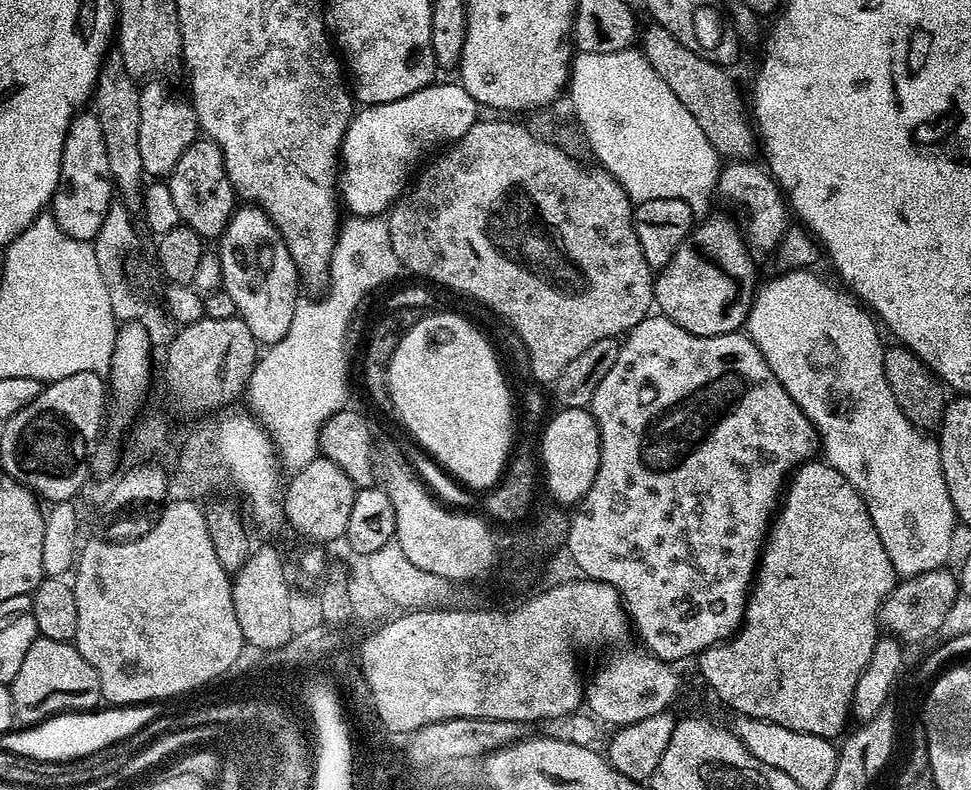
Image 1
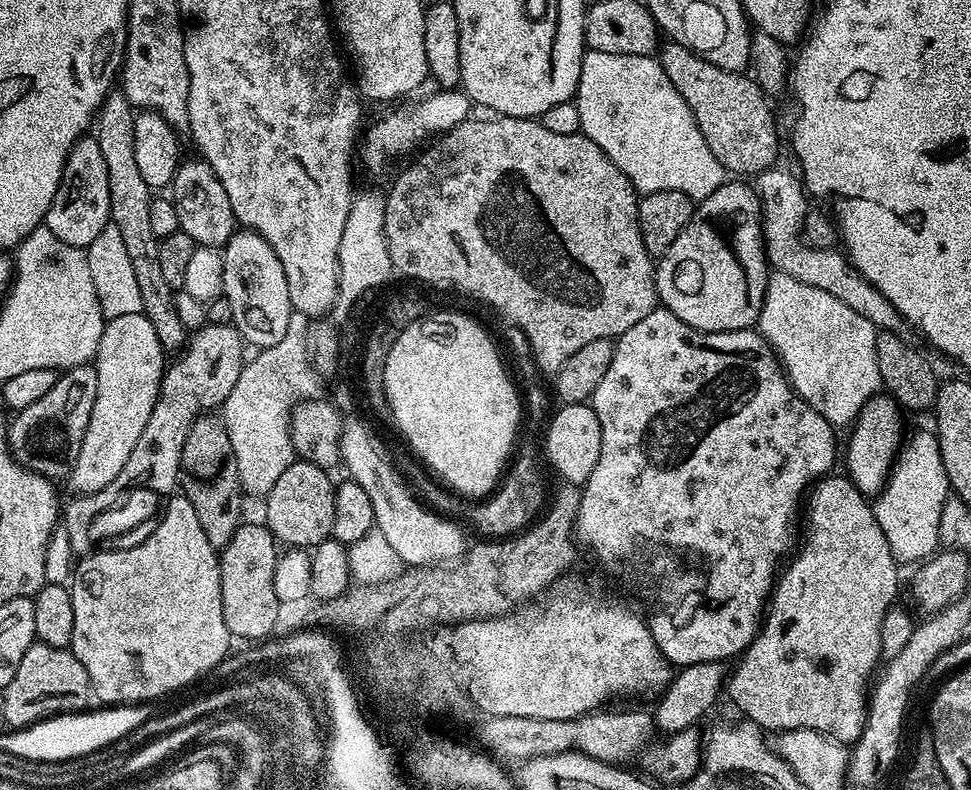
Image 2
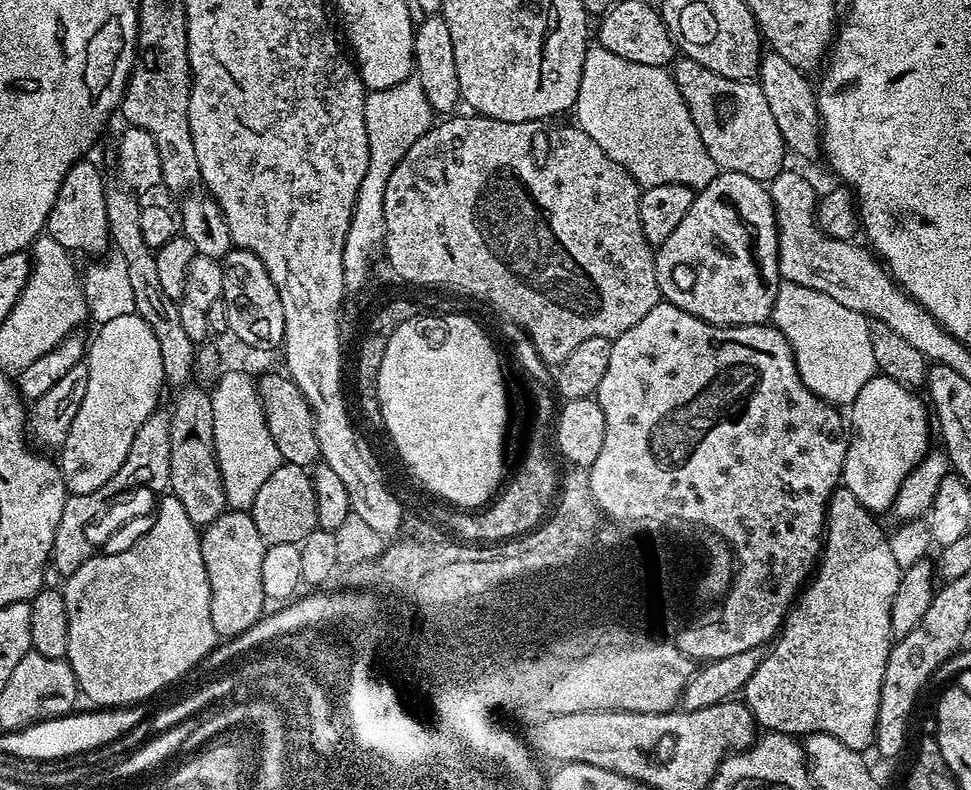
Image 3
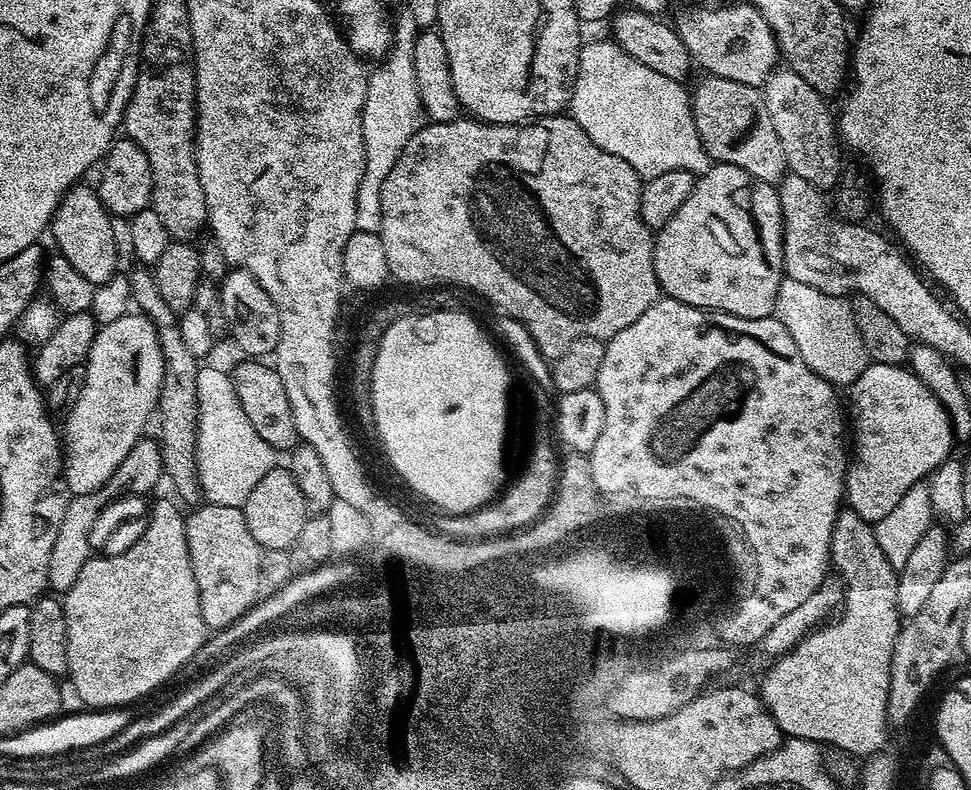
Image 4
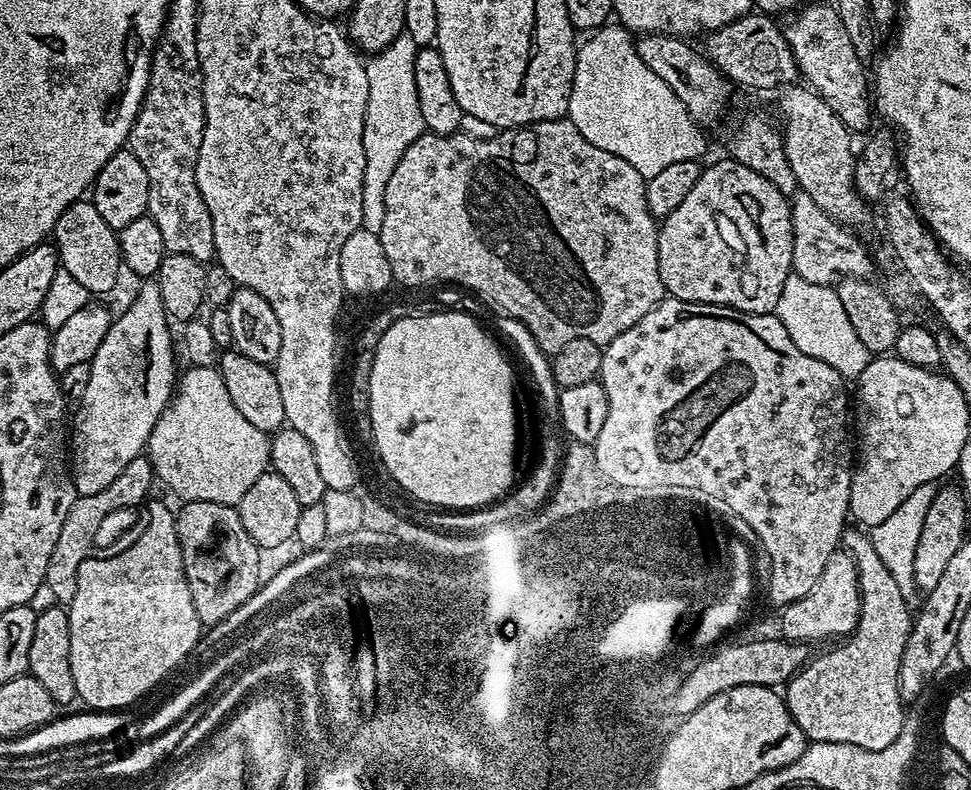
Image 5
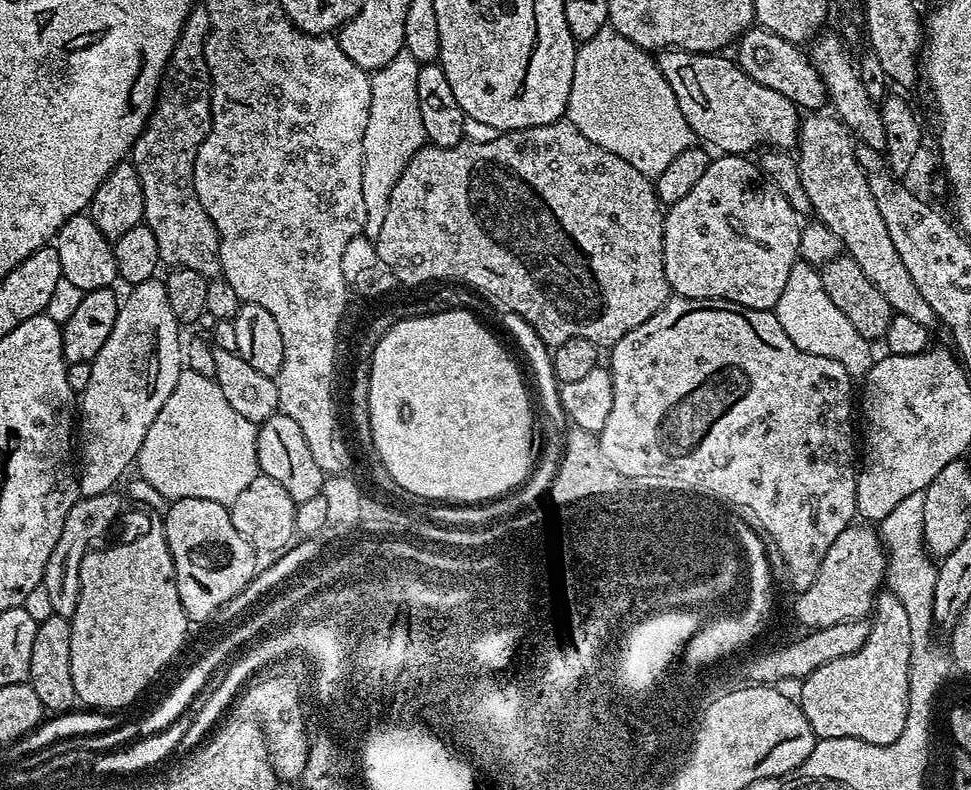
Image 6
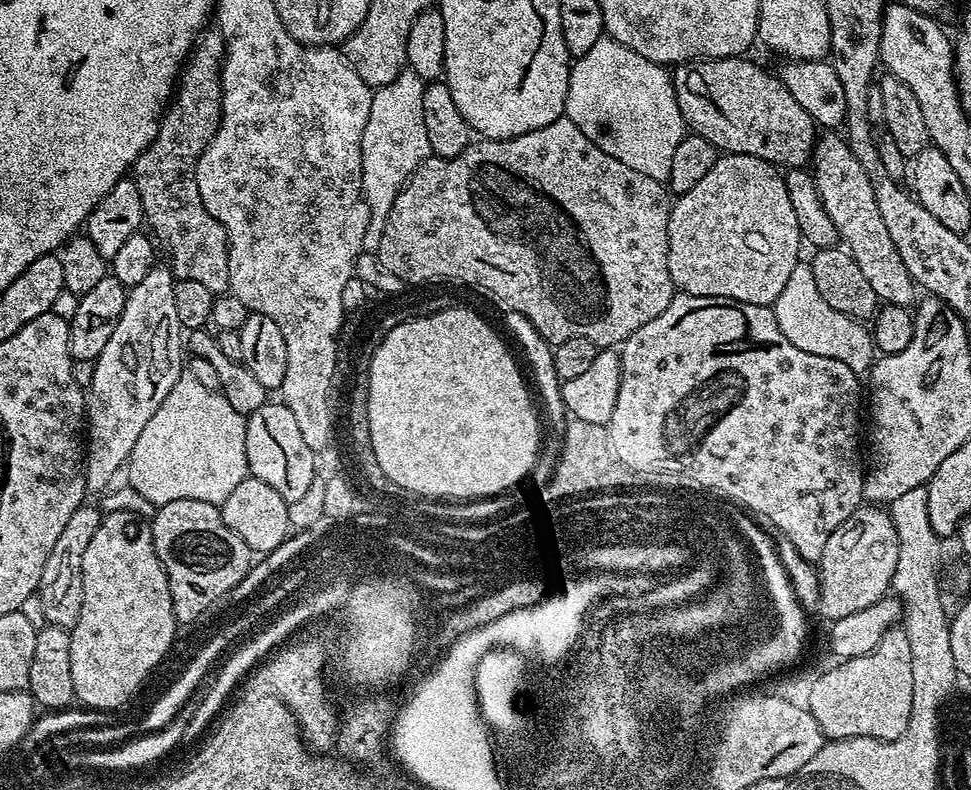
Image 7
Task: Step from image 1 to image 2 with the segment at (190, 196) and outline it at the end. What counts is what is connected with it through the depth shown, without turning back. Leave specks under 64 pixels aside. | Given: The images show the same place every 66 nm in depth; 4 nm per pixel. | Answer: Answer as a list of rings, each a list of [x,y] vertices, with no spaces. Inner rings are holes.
[[[202,158],[195,159],[183,161],[176,169],[175,178],[170,185],[170,196],[178,216],[180,231],[189,234],[197,247],[206,246],[220,250],[237,231],[236,215],[213,168]]]

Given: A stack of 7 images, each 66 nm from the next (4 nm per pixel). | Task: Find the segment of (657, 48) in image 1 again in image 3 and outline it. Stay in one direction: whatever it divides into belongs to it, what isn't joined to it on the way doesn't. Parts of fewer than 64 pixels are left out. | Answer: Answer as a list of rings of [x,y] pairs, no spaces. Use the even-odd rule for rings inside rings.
[[[687,58],[677,59],[671,73],[690,110],[690,118],[698,130],[698,138],[702,138],[702,146],[706,146],[706,154],[714,158],[717,169],[746,174],[746,178],[761,182],[771,182],[780,172],[785,171],[786,145],[782,130],[778,130],[778,122],[774,122],[770,102],[766,102],[766,94],[756,80],[722,78],[722,74],[714,74],[714,70],[706,70],[706,66],[698,66],[698,62]]]

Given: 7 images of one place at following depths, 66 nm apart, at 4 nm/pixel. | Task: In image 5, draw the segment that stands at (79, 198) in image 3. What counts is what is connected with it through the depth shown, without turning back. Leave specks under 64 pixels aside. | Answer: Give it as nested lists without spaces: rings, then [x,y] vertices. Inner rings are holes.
[[[81,198],[62,210],[54,233],[56,252],[60,256],[60,267],[70,272],[75,281],[91,294],[108,292],[120,280],[122,261],[120,259],[120,238],[117,229],[106,226],[92,204],[91,199]]]

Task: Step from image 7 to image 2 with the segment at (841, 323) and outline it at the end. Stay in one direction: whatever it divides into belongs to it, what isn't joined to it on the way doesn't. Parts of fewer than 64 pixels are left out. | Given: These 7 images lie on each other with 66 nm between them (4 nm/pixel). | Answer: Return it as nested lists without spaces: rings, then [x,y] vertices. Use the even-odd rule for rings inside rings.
[[[773,271],[768,277],[768,289],[760,311],[758,331],[780,357],[780,363],[784,365],[794,391],[811,408],[818,410],[818,414],[822,414],[826,422],[834,426],[851,425],[860,415],[865,402],[881,391],[876,357],[877,328],[866,318],[862,318],[862,314],[854,314],[854,310],[850,310],[846,302],[838,302],[834,294],[818,290],[818,286],[806,286],[806,282],[790,278],[790,274]]]

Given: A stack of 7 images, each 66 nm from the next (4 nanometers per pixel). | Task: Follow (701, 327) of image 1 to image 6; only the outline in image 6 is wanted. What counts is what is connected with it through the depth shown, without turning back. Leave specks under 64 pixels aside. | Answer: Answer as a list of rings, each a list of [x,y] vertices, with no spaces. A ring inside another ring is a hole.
[[[720,154],[709,163],[706,174],[694,185],[694,190],[682,198],[682,202],[671,205],[664,217],[664,261],[666,262],[666,282],[669,289],[677,296],[694,298],[695,300],[729,300],[735,304],[741,304],[754,310],[775,309],[782,289],[786,287],[786,278],[790,278],[792,268],[800,255],[800,230],[802,227],[801,217],[786,202],[786,198],[776,189],[776,185],[760,171],[755,163],[752,164],[747,155],[730,156]]]

